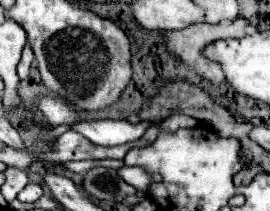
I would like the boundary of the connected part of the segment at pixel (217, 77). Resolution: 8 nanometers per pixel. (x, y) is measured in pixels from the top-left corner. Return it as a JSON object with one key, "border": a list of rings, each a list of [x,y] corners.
{"border":[[[237,18],[237,20],[219,22],[219,24],[193,24],[185,30],[173,30],[163,34],[173,54],[181,56],[185,64],[189,64],[201,76],[209,78],[213,84],[219,84],[223,80],[221,64],[217,64],[215,60],[209,60],[203,54],[203,48],[223,38],[241,38],[247,34],[249,26],[251,26],[249,20]]]}

